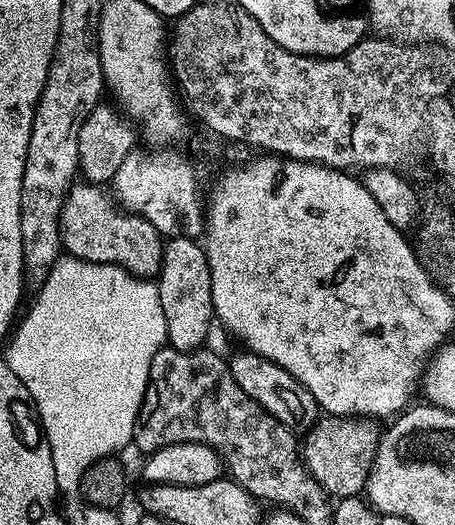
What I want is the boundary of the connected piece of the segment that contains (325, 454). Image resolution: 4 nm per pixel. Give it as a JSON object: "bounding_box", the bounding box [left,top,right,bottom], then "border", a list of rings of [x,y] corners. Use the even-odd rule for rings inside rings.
{"bounding_box":[302,415,382,497],"border":[[[328,415],[321,418],[316,426],[307,432],[308,440],[302,443],[302,458],[308,471],[318,483],[328,490],[332,497],[356,497],[365,490],[368,475],[372,471],[372,463],[375,461],[376,451],[380,447],[382,427],[372,417],[353,417],[350,415]]]}

